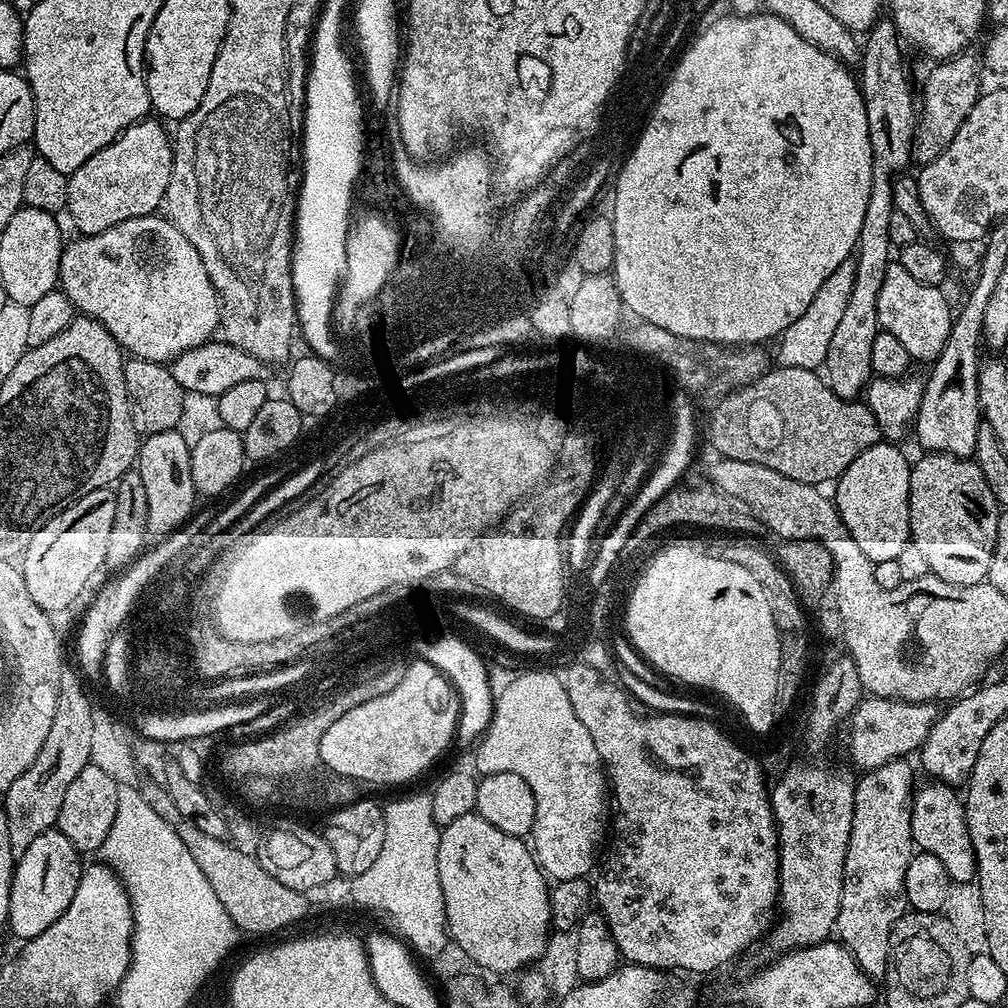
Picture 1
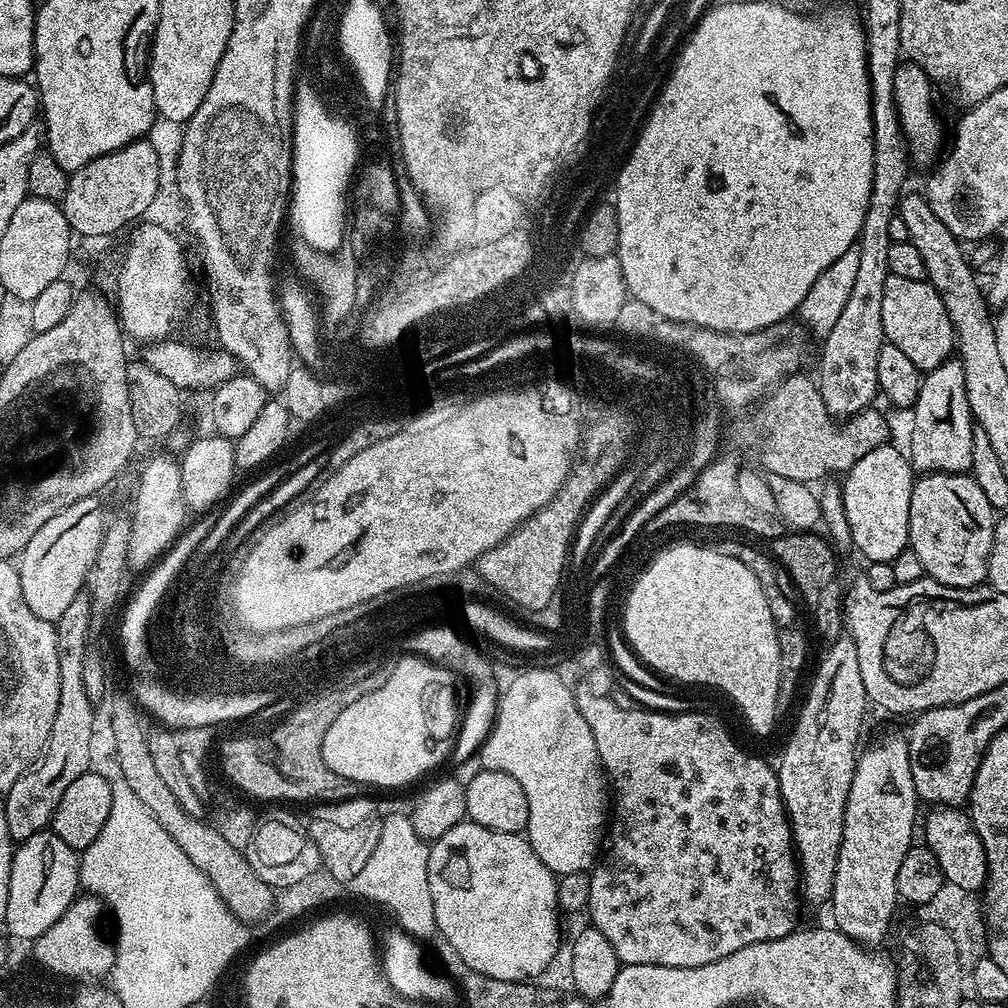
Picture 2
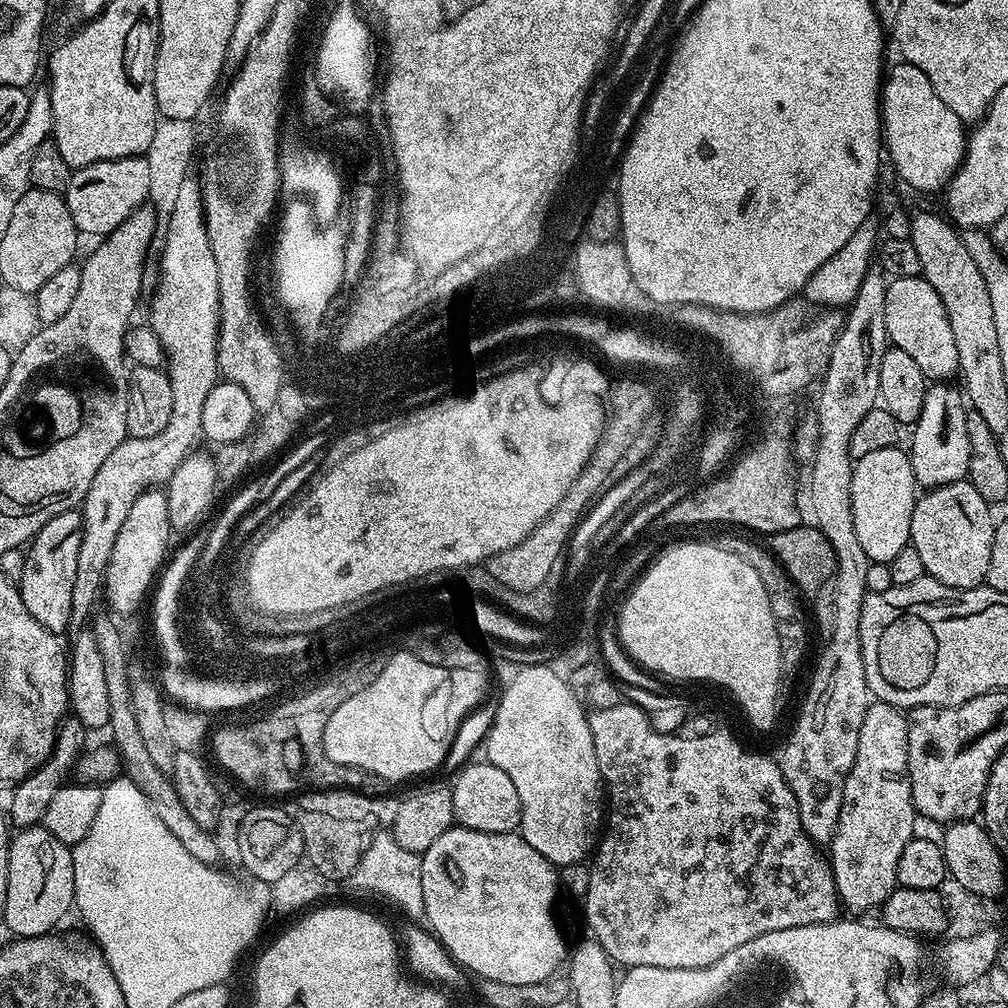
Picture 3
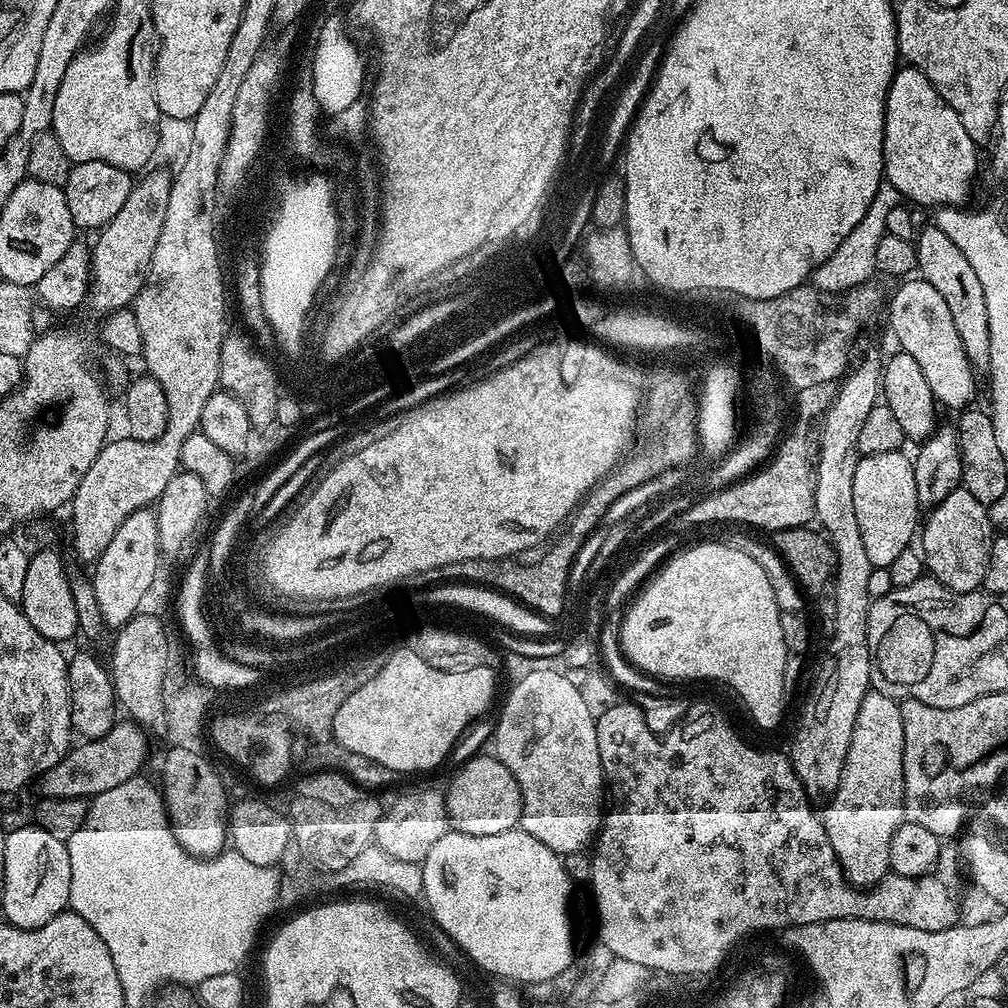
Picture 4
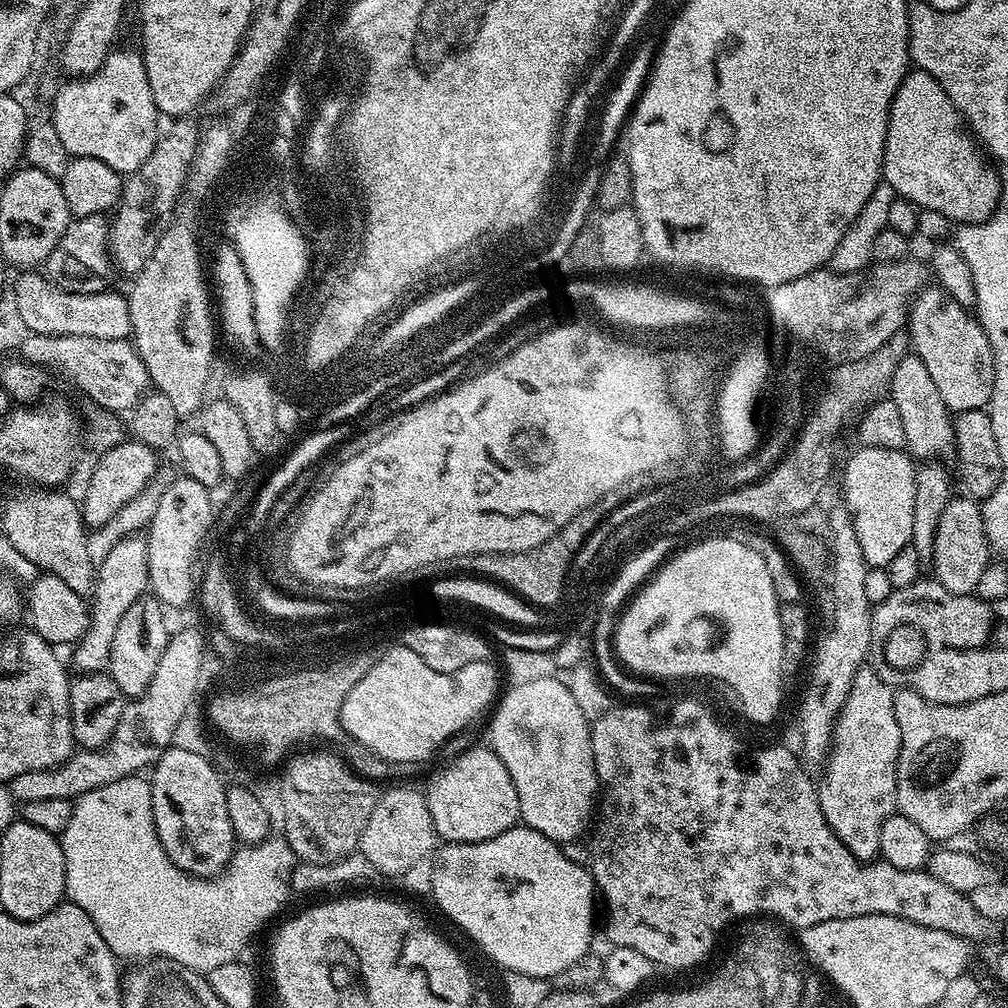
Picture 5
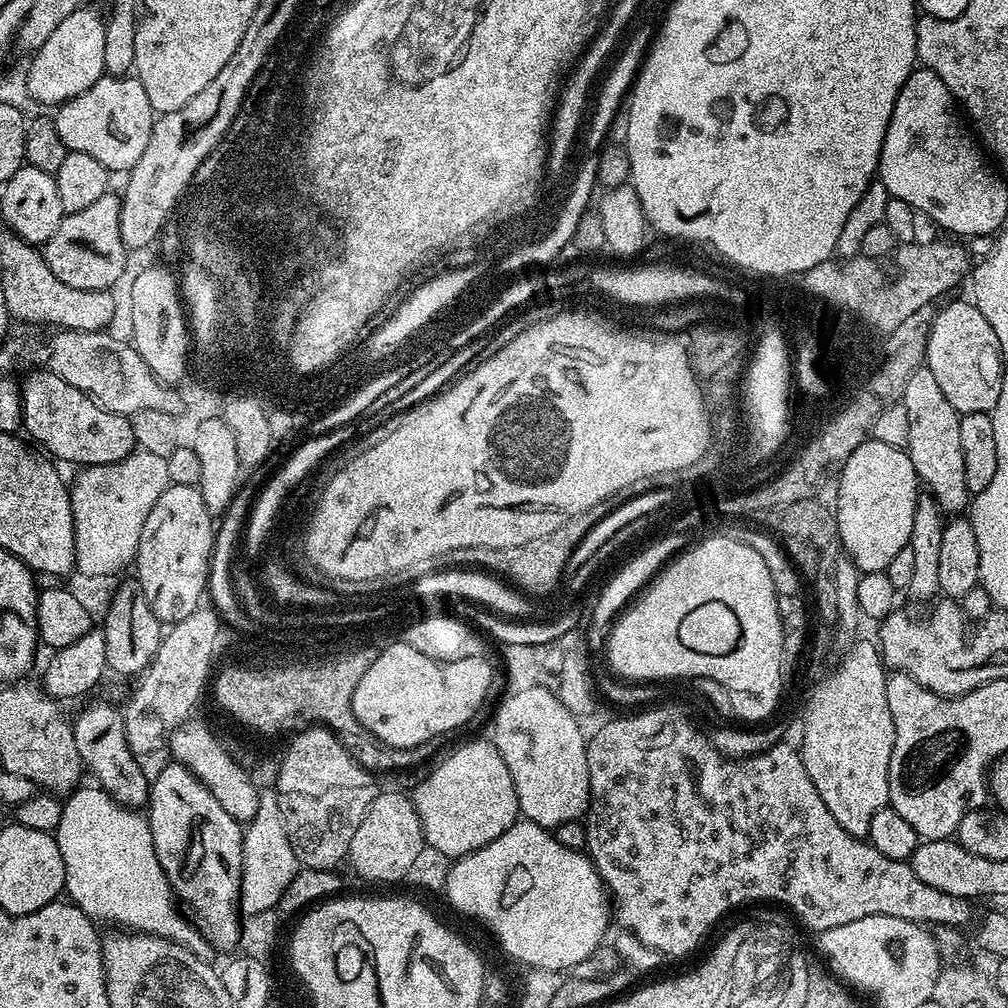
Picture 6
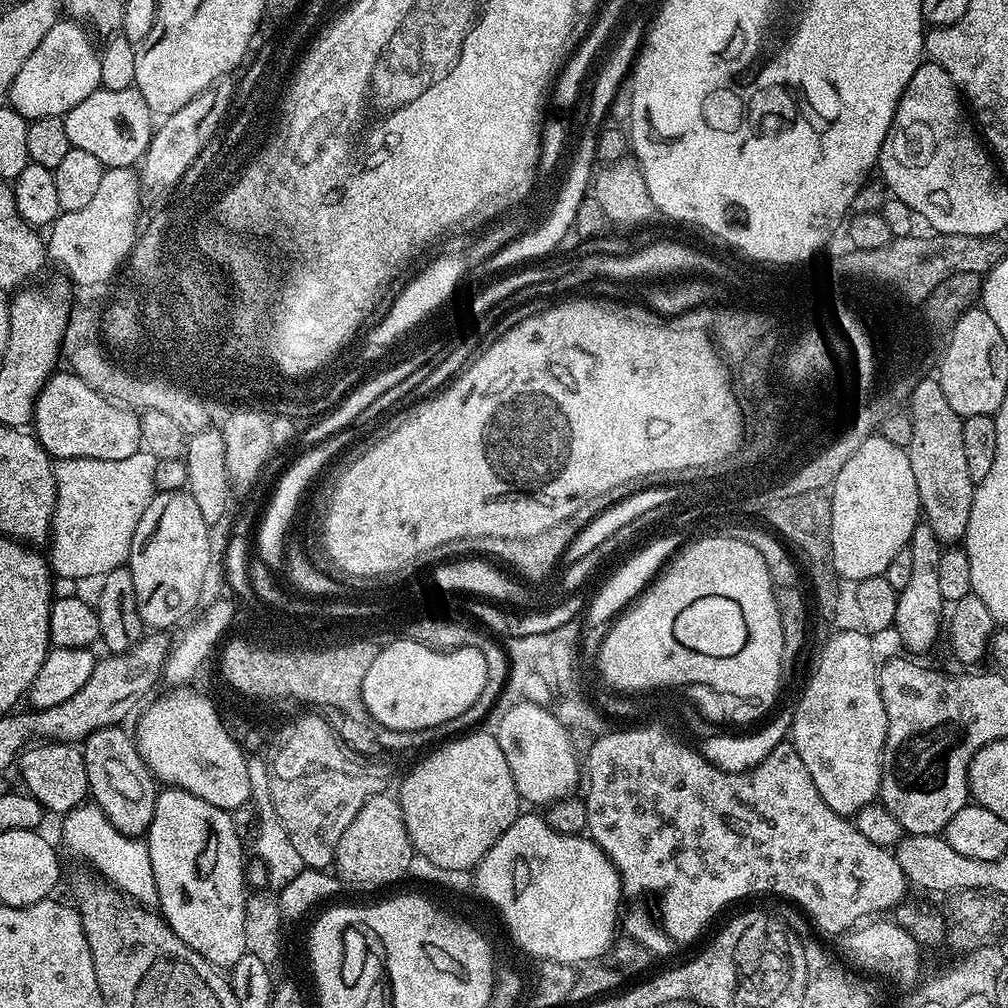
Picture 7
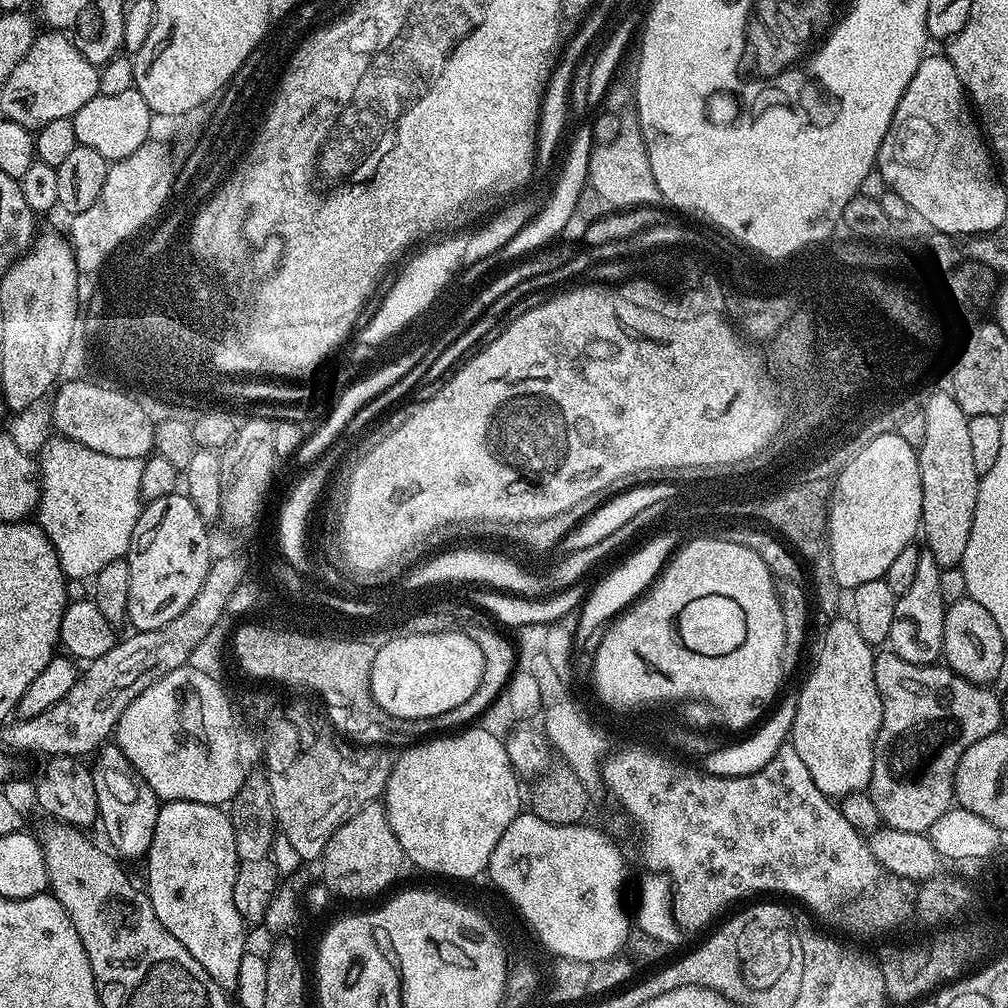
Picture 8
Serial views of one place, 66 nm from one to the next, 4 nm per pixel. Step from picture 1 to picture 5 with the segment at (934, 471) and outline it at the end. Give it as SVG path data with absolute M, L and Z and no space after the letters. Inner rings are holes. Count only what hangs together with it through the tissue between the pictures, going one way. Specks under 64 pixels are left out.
M957 495L949 500L946 510L942 510L942 518L938 518L938 528L934 534L930 561L931 575L942 586L946 586L950 594L971 596L975 593L978 581L988 569L989 563L990 549L982 522L980 504L967 495Z

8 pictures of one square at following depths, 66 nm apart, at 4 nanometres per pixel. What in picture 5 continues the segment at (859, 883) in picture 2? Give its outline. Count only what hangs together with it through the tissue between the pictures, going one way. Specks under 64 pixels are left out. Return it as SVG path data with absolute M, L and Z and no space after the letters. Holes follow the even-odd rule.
M871 666L858 670L854 682L850 686L850 694L844 699L844 704L836 716L832 729L832 743L830 751L823 765L824 785L819 785L820 805L822 814L834 830L834 834L854 854L854 858L865 862L872 862L880 854L880 834L882 822L897 811L896 806L896 763L902 746L902 730L898 730L898 718L894 718L893 689Z

